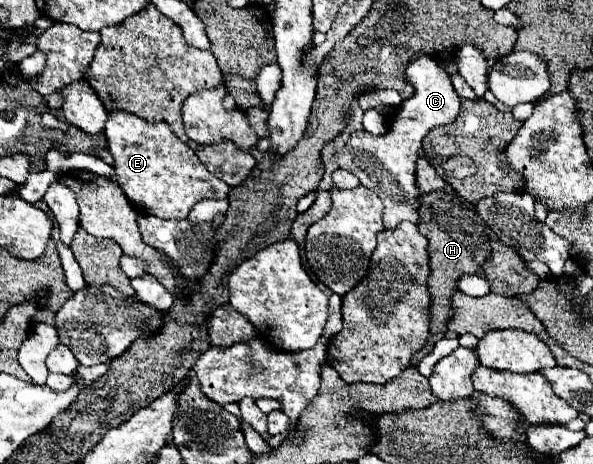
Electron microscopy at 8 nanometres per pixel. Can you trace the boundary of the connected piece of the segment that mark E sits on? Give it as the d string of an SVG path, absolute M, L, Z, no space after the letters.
M116 110L110 112L104 134L108 150L114 156L118 184L142 212L160 218L186 218L198 200L222 200L232 190L232 186L224 184L204 168L194 150L184 144L168 124L148 124L124 110Z

